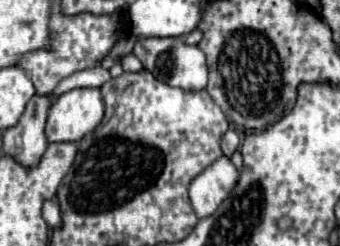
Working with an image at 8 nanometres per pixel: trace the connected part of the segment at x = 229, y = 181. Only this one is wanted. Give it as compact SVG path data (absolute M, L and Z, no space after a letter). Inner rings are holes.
M226 156L202 170L202 174L198 174L190 184L190 200L196 216L212 216L212 212L216 212L216 208L230 196L238 178L240 172Z

